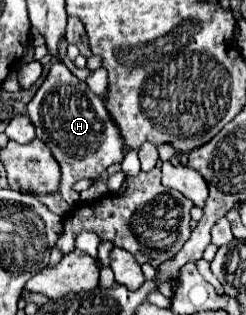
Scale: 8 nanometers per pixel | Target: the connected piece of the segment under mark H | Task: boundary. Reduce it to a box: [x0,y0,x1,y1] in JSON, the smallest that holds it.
[27,62,125,205]

